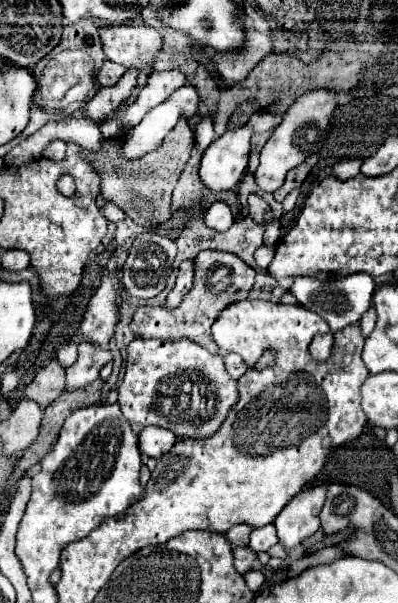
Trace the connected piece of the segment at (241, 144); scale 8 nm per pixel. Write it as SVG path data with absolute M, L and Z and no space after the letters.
M259 111L259 113L255 113L255 115L251 117L251 123L249 123L249 125L237 127L237 129L229 129L229 131L225 131L219 139L215 139L215 141L207 147L207 151L203 153L203 157L201 157L199 175L201 175L201 181L203 181L205 187L209 187L211 191L227 191L227 189L233 189L233 187L239 183L239 179L243 177L243 173L245 173L245 169L247 169L249 151L251 151L251 147L249 147L249 137L251 137L253 131L257 131L257 121L259 121L257 117L259 117L259 119L283 119L283 115L271 115L271 113Z

